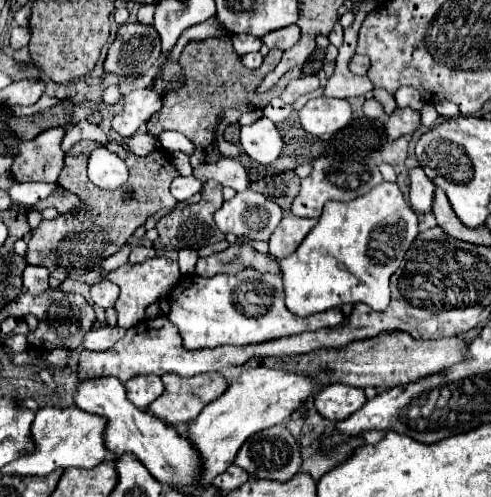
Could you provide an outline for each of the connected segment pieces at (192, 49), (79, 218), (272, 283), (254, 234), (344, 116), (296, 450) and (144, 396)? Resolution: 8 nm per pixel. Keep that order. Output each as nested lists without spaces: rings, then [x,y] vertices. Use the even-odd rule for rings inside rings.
[[[231,37],[191,41],[185,45],[179,63],[185,69],[185,83],[179,91],[163,95],[163,109],[147,121],[147,133],[153,137],[159,137],[161,131],[177,131],[189,137],[199,149],[205,149],[213,143],[217,127],[225,115],[235,115],[235,119],[239,119],[243,111],[265,103],[263,99],[267,93],[259,95],[257,87],[273,67],[247,71],[247,67],[241,63],[241,57],[233,49]]]
[[[79,141],[75,143],[67,153],[65,153],[65,163],[63,171],[57,179],[57,183],[71,193],[79,195],[81,201],[85,201],[87,209],[85,211],[75,211],[69,215],[57,215],[53,221],[41,221],[41,225],[31,233],[31,239],[27,243],[27,253],[25,261],[29,265],[43,265],[49,271],[65,271],[73,275],[83,275],[99,267],[103,259],[109,255],[117,253],[127,239],[135,233],[137,227],[141,227],[147,217],[155,215],[161,209],[173,209],[177,205],[177,199],[169,193],[169,185],[175,177],[179,177],[175,165],[169,159],[169,153],[163,149],[157,149],[149,153],[147,157],[137,157],[131,151],[123,149],[123,145],[111,141],[107,145],[109,151],[117,153],[129,167],[129,181],[125,189],[133,189],[135,197],[131,201],[123,201],[121,193],[123,189],[117,191],[107,191],[97,185],[93,185],[87,177],[87,157],[89,153],[99,147],[95,141]]]
[[[245,269],[237,275],[215,275],[209,279],[199,277],[199,275],[181,277],[179,283],[171,289],[167,301],[169,301],[167,319],[179,329],[183,345],[191,351],[205,349],[205,347],[219,347],[219,345],[263,343],[269,339],[279,339],[279,337],[297,335],[297,333],[305,333],[305,331],[317,331],[323,327],[335,327],[345,319],[339,309],[331,309],[323,315],[311,315],[311,317],[303,317],[303,319],[299,319],[297,315],[291,315],[291,311],[287,311],[287,307],[285,307],[285,291],[283,291],[281,273],[271,275],[271,273],[259,273],[255,269]]]
[[[247,189],[223,203],[223,207],[215,213],[215,223],[223,233],[269,241],[281,217],[283,209],[275,201]]]
[[[315,97],[309,99],[299,111],[301,127],[311,135],[335,133],[343,129],[351,119],[351,105],[345,99]]]
[[[277,425],[277,427],[269,427],[265,431],[259,431],[255,435],[251,435],[247,439],[247,443],[243,443],[243,447],[239,449],[239,455],[235,457],[235,465],[243,467],[251,479],[273,479],[273,481],[287,481],[291,479],[299,467],[301,467],[301,447],[297,445],[297,441],[293,439],[293,435],[287,431],[285,425]]]
[[[139,375],[135,379],[129,379],[125,383],[127,389],[127,399],[139,407],[141,411],[145,411],[145,407],[155,401],[157,397],[163,395],[163,383],[159,375]]]

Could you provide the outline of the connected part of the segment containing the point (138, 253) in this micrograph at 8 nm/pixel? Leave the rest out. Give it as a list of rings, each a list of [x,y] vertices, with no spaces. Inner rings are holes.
[[[137,245],[137,247],[133,247],[133,249],[131,249],[129,263],[131,263],[131,265],[135,265],[135,263],[143,263],[143,261],[147,261],[147,259],[155,257],[155,255],[157,255],[157,251],[155,251],[153,247],[143,247],[143,245]]]

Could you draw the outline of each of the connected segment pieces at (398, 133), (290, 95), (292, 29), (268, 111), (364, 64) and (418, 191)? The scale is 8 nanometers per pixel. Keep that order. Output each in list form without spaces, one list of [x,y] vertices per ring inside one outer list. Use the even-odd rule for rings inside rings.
[[[395,109],[385,121],[387,139],[399,139],[403,135],[413,133],[421,125],[421,117],[413,109]]]
[[[309,75],[309,77],[293,79],[293,81],[289,81],[289,85],[285,87],[285,91],[283,91],[283,99],[285,99],[287,103],[295,103],[297,97],[301,97],[301,95],[309,95],[309,93],[313,93],[317,87],[319,87],[319,77],[317,77],[317,75]]]
[[[289,25],[289,27],[283,27],[279,31],[271,31],[263,37],[263,43],[269,47],[269,49],[281,49],[281,51],[287,51],[291,49],[297,41],[299,41],[299,27],[297,25]]]
[[[275,97],[275,99],[269,101],[269,105],[263,111],[265,111],[265,117],[267,119],[271,119],[273,123],[281,123],[281,121],[285,121],[291,115],[293,107],[287,105],[281,97]]]
[[[355,55],[351,59],[351,63],[349,63],[349,69],[355,75],[367,75],[367,71],[369,71],[369,59],[365,55]]]
[[[421,167],[409,169],[409,199],[415,211],[419,213],[431,211],[433,191],[435,191],[435,185]]]

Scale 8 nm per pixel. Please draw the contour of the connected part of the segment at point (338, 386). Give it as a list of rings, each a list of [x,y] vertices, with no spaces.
[[[333,383],[323,387],[319,393],[315,393],[315,409],[329,421],[343,421],[355,411],[359,411],[365,403],[365,391],[343,385],[343,383]]]

